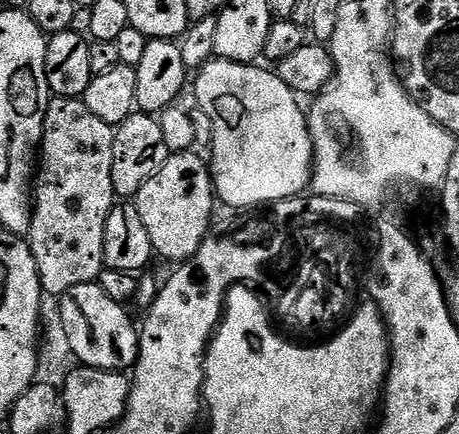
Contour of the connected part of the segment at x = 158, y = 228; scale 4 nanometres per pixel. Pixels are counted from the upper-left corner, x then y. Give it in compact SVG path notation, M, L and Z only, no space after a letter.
M194 150L171 153L170 158L164 160L164 164L156 172L156 176L145 182L144 188L140 188L132 201L140 212L140 220L144 220L144 228L148 228L148 240L152 240L155 255L159 259L167 258L173 264L181 264L197 252L202 241L211 233L210 221L214 218L214 206L216 207L211 163L207 159L205 162Z

